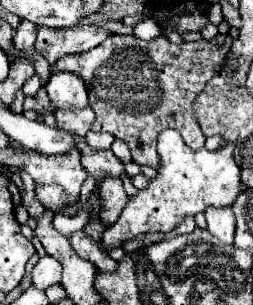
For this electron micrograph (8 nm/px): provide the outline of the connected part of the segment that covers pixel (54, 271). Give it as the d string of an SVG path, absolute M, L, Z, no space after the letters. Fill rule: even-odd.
M50 255L40 257L40 261L34 265L32 269L32 285L36 289L48 289L50 285L58 285L62 279L62 267L60 263L56 263L56 259L52 259Z

